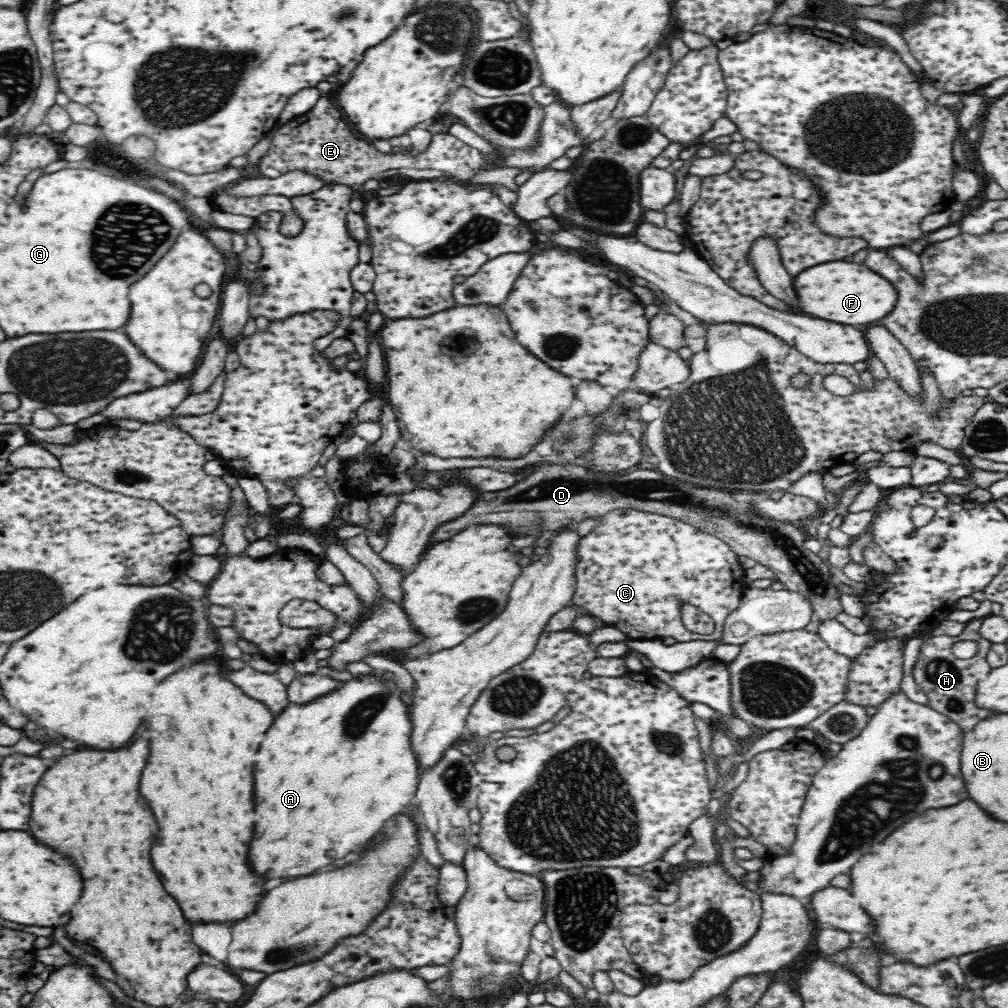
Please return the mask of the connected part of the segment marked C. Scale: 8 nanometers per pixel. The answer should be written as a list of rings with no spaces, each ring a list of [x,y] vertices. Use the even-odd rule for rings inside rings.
[[[620,507],[606,511],[600,522],[578,544],[576,592],[571,606],[600,618],[604,625],[620,629],[630,639],[670,636],[678,642],[717,642],[722,638],[727,616],[738,608],[746,584],[745,570],[739,565],[737,554],[716,535],[666,515]],[[680,601],[690,601],[711,616],[715,624],[714,632],[701,635],[688,630],[681,619]]]

